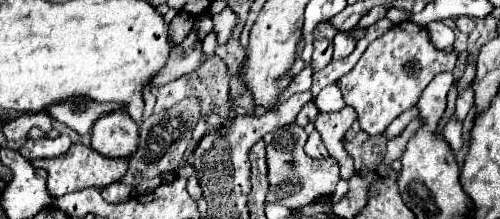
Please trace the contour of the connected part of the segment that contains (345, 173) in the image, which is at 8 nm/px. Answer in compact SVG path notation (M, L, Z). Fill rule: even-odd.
M344 107L342 111L334 113L319 113L314 122L315 129L320 133L328 153L340 161L340 179L348 181L354 175L354 159L350 157L350 153L342 147L342 139L344 133L350 129L350 125L357 120L354 109ZM352 159L352 163L350 163Z

